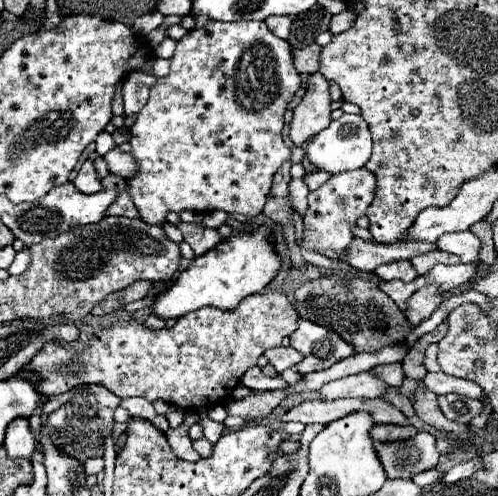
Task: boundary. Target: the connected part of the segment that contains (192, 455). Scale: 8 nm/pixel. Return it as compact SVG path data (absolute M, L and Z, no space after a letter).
M189 410L185 414L184 422L181 426L169 428L169 430L165 432L165 436L167 436L167 440L169 440L171 448L173 448L173 452L175 452L181 460L197 462L197 458L201 458L201 456L193 450L191 438L189 438L189 428L197 422L197 416L197 412Z

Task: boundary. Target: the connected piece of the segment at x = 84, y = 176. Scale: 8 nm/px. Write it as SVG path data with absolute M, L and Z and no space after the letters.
M89 160L81 166L81 170L79 170L79 174L75 176L73 184L75 184L75 188L77 188L79 192L83 192L83 194L95 194L95 192L103 190L103 188L101 188L101 180L99 180L97 174L95 174L95 166L93 166L93 162L89 162Z

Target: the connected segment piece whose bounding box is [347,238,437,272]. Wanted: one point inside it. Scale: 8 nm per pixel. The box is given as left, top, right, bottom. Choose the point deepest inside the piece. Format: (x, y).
(366, 256)

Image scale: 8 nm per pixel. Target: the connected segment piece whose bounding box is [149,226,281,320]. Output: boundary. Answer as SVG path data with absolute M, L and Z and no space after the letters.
M265 226L257 228L251 234L231 236L227 242L217 244L207 254L197 256L189 268L179 274L169 290L155 296L149 310L161 320L181 318L203 306L233 310L233 306L239 306L243 298L261 292L277 276L279 266L281 260L269 242L269 230Z

